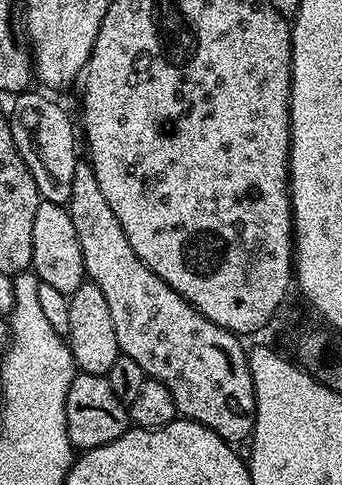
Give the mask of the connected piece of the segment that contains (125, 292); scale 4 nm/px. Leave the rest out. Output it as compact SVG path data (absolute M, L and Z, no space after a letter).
M79 162L73 170L72 193L65 207L73 218L77 242L81 242L87 280L96 284L101 294L105 294L105 302L109 302L109 315L113 317L113 330L117 330L120 353L133 358L148 378L161 382L171 391L175 411L180 417L196 420L211 428L222 440L246 441L255 428L255 391L247 365L248 349L243 348L239 341L242 339L228 328L217 326L205 318L190 302L181 298L177 290L153 274L153 270L149 270L137 254L133 254L133 246L129 246L129 238L125 238L125 230L121 230L121 222L117 222L117 214L109 210L109 202L105 202L105 194L101 194L101 186L97 186L90 163Z

